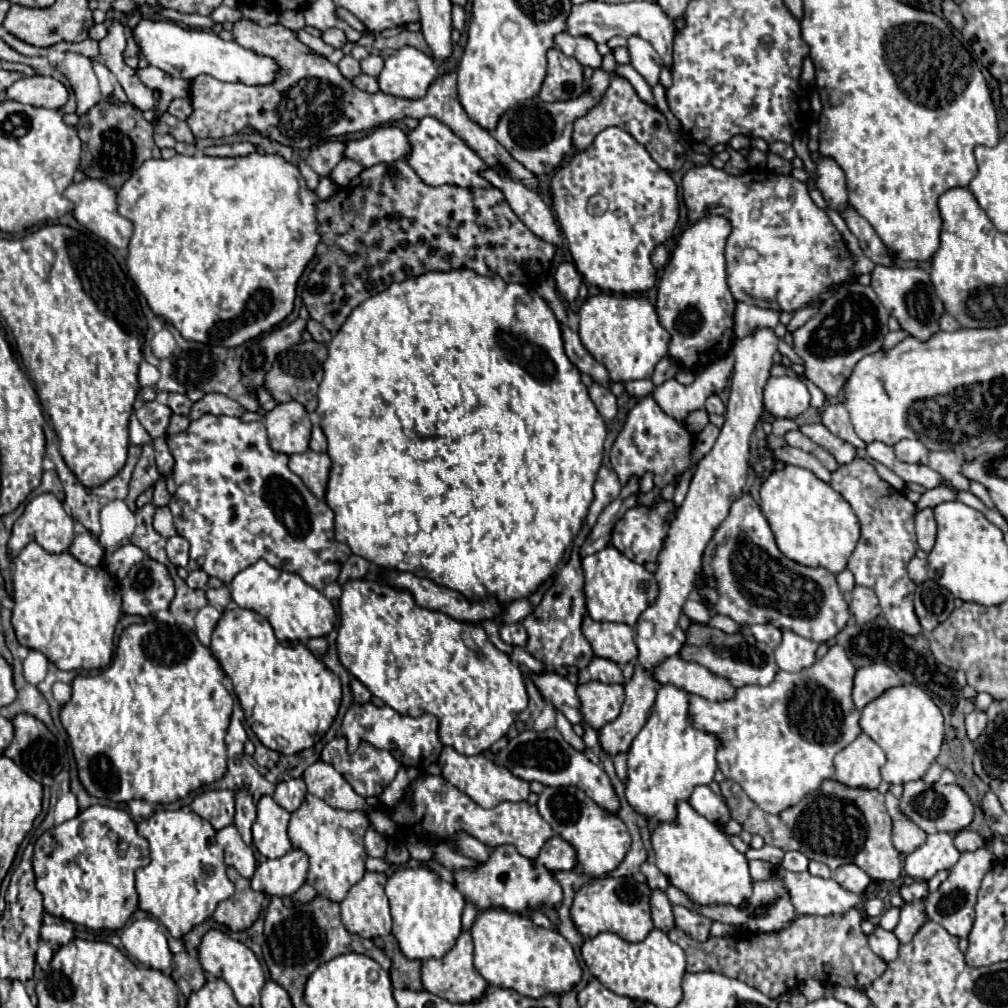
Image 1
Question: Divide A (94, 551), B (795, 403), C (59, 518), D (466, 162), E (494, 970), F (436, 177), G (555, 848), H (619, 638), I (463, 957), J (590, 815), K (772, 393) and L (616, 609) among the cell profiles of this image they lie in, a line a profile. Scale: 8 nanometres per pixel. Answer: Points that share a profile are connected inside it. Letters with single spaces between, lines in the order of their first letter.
A
B K
C
D F
E
G
H
I
J
L

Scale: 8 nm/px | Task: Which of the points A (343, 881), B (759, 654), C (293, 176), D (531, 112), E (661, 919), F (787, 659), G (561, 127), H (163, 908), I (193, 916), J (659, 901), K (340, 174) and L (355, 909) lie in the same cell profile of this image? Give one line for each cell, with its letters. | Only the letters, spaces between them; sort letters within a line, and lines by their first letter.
A
B
C
D G
E J
F
H I
K
L

